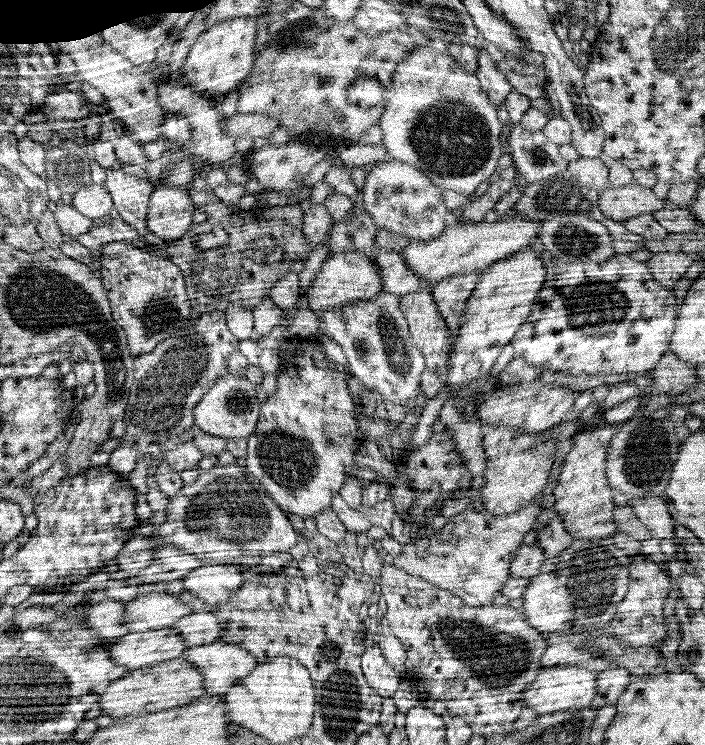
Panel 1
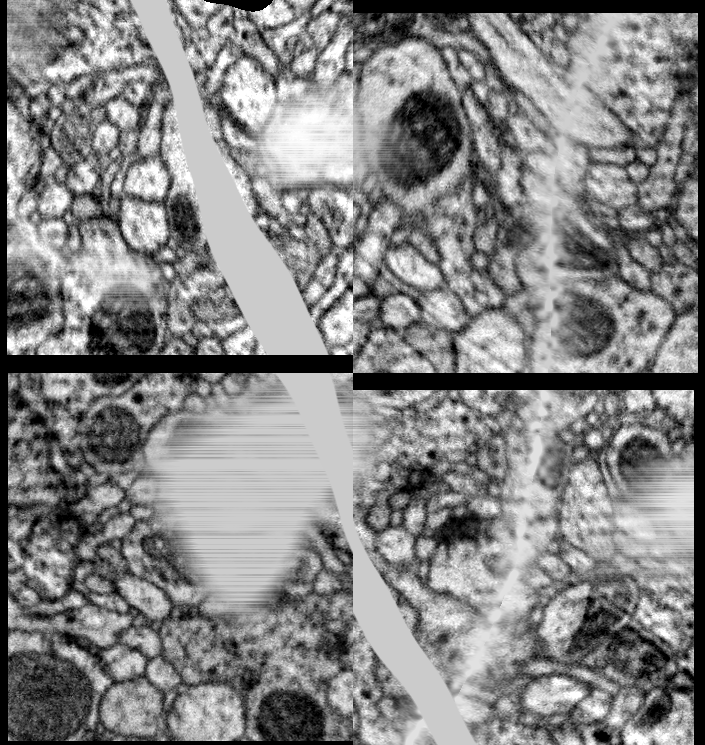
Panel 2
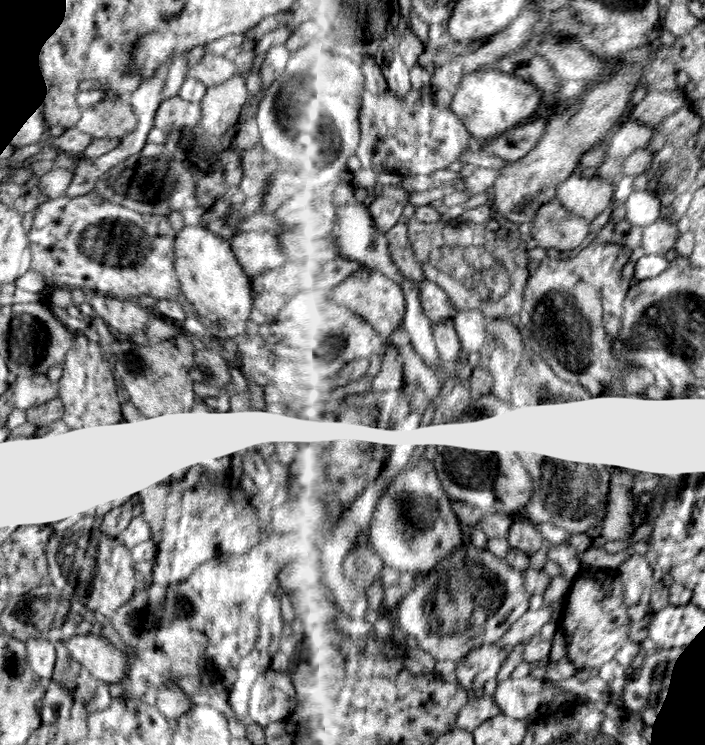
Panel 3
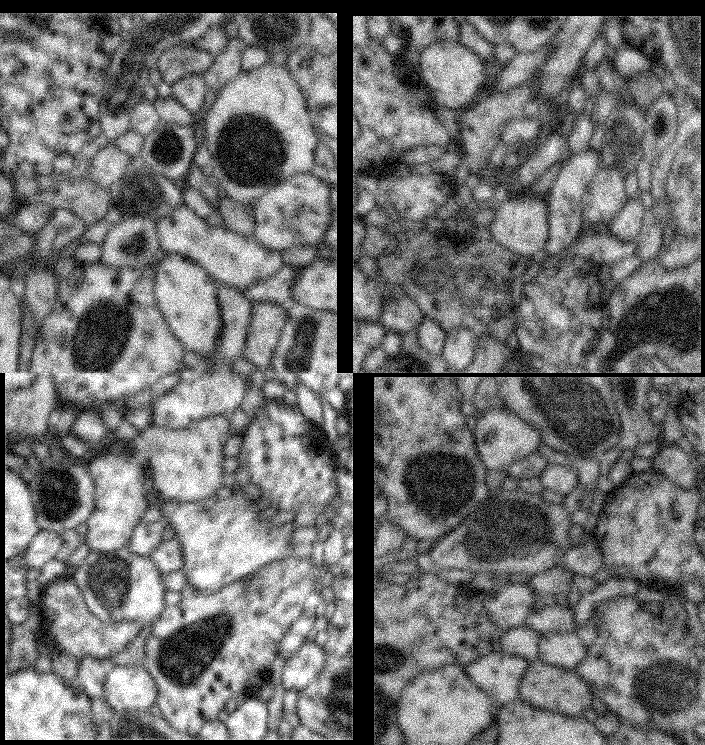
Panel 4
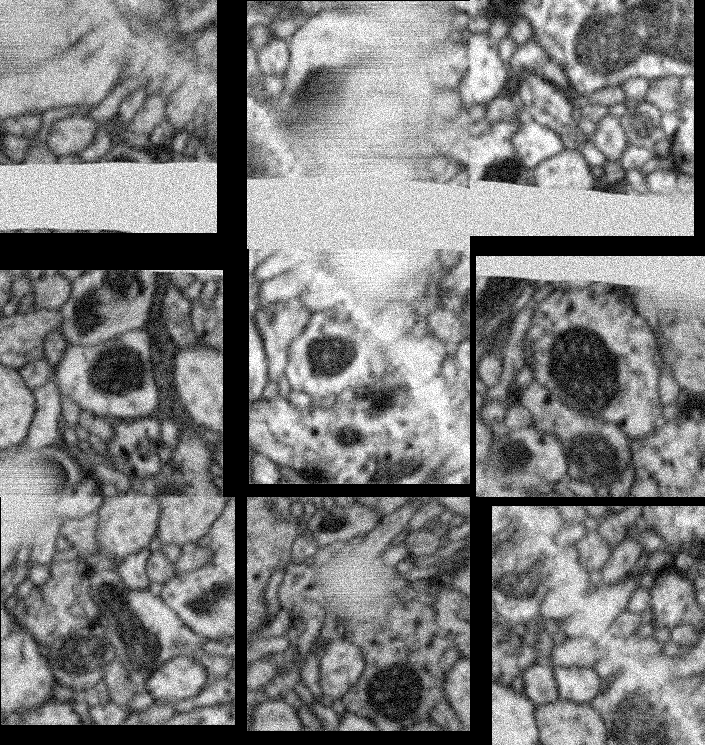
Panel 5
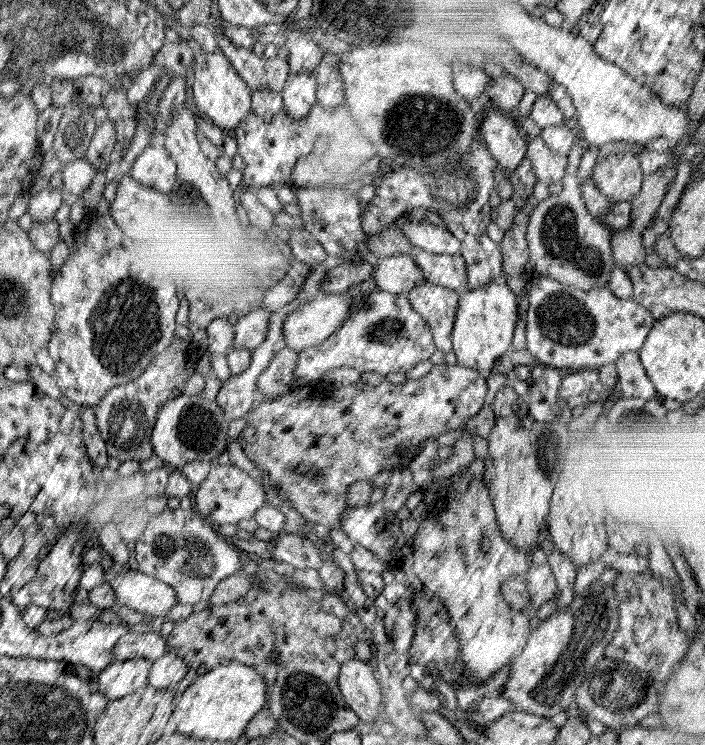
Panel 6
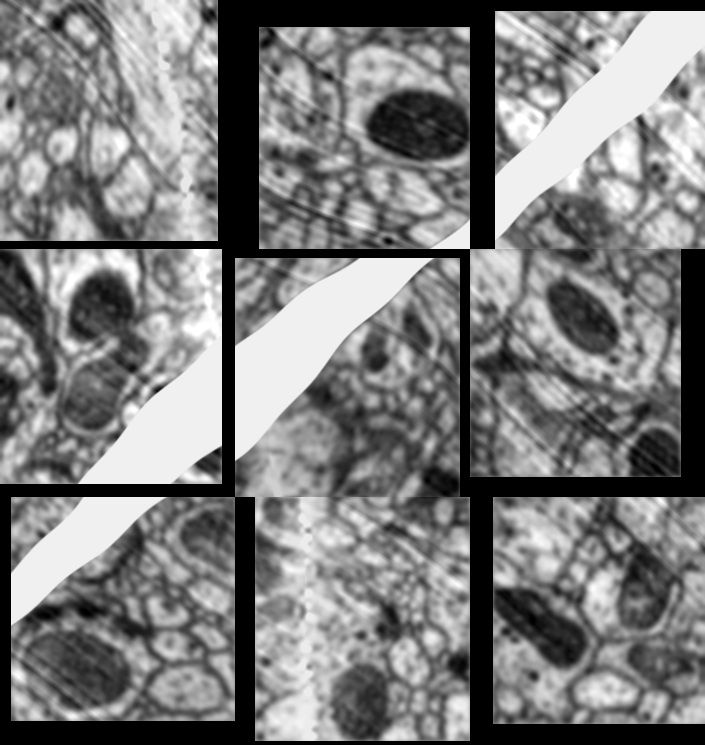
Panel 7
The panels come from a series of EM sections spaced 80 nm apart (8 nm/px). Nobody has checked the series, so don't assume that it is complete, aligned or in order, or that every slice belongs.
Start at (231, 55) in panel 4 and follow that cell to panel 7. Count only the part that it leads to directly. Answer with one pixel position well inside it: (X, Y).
(465, 77)

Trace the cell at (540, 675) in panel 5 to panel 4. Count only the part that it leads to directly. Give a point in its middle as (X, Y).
(496, 674)

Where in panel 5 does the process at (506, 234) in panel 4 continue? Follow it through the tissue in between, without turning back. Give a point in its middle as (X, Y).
(566, 175)

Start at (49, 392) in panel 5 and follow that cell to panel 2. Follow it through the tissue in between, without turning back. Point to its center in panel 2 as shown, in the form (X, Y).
(637, 400)

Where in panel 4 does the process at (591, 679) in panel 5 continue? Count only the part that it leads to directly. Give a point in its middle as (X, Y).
(561, 650)

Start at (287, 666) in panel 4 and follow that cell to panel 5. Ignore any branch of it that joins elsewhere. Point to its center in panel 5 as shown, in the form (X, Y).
(341, 664)

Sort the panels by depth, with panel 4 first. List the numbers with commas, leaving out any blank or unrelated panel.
4, 1, 7, 3, 2, 6, 5

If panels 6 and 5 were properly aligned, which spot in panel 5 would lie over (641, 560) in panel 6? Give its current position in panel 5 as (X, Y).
(57, 549)

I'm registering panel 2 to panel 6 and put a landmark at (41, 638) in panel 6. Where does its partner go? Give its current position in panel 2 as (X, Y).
(42, 616)

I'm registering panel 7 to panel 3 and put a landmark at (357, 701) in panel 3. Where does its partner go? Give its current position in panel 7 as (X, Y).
(327, 631)

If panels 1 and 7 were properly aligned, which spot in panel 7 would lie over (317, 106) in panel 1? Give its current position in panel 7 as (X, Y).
(284, 121)

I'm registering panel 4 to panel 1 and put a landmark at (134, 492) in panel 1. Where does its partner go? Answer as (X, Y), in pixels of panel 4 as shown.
(608, 502)

